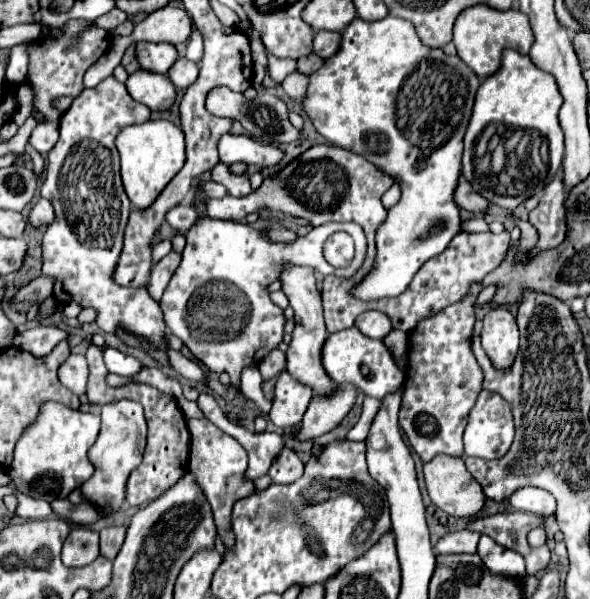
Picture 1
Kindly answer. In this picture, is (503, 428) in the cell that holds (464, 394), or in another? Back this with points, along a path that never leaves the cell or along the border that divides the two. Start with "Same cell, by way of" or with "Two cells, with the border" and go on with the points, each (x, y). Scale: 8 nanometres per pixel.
Two cells, with the border (465, 456), (463, 436), (465, 433), (465, 428), (468, 424), (468, 413), (471, 413), (471, 410), (475, 407), (479, 394), (484, 389)

